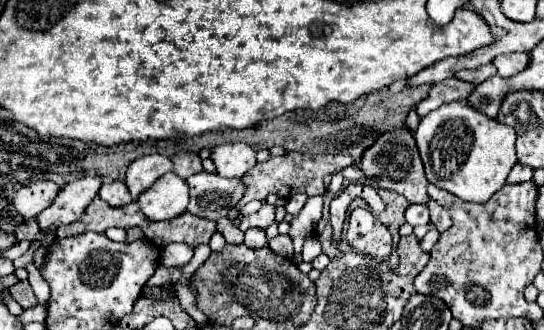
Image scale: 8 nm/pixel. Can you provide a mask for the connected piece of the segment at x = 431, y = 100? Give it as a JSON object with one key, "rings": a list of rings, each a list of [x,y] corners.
{"rings":[[[446,78],[446,82],[438,82],[430,88],[430,94],[428,98],[424,98],[420,104],[418,104],[418,116],[424,118],[428,112],[440,108],[442,104],[448,104],[448,102],[454,102],[454,100],[462,100],[466,98],[466,94],[470,94],[474,86],[470,82],[464,82],[464,80],[458,80],[458,78]]]}

